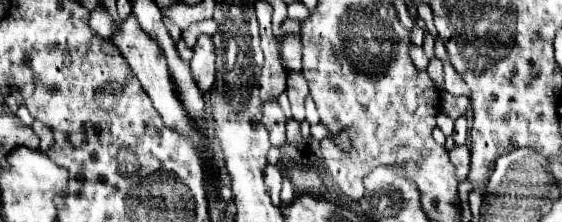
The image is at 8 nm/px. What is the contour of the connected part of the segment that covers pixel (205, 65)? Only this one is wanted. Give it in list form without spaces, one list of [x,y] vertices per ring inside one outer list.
[[[199,36],[197,46],[193,48],[191,74],[197,80],[197,88],[207,94],[215,84],[215,48],[211,36]]]

